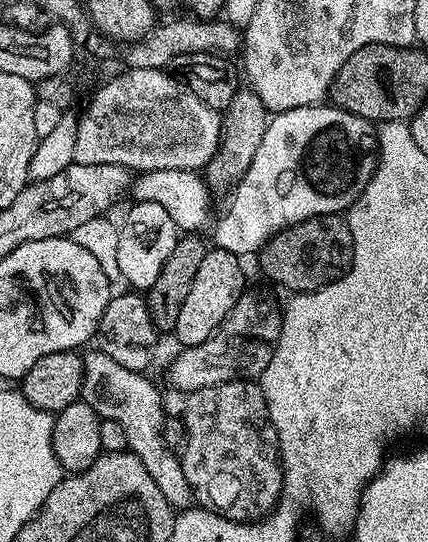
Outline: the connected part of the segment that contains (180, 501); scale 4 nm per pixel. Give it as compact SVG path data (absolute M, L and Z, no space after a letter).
M93 349L83 354L84 361L84 381L81 391L81 400L84 400L90 407L94 409L101 419L116 421L124 429L127 439L127 448L136 455L142 465L146 468L146 473L153 478L154 483L162 492L162 497L166 497L166 501L175 510L182 511L191 506L194 492L189 482L186 480L185 473L179 459L179 454L170 449L166 437L164 435L164 403L159 389L148 379L148 375L139 371L126 369L124 365L120 365L118 361L114 361L112 357L99 349Z

